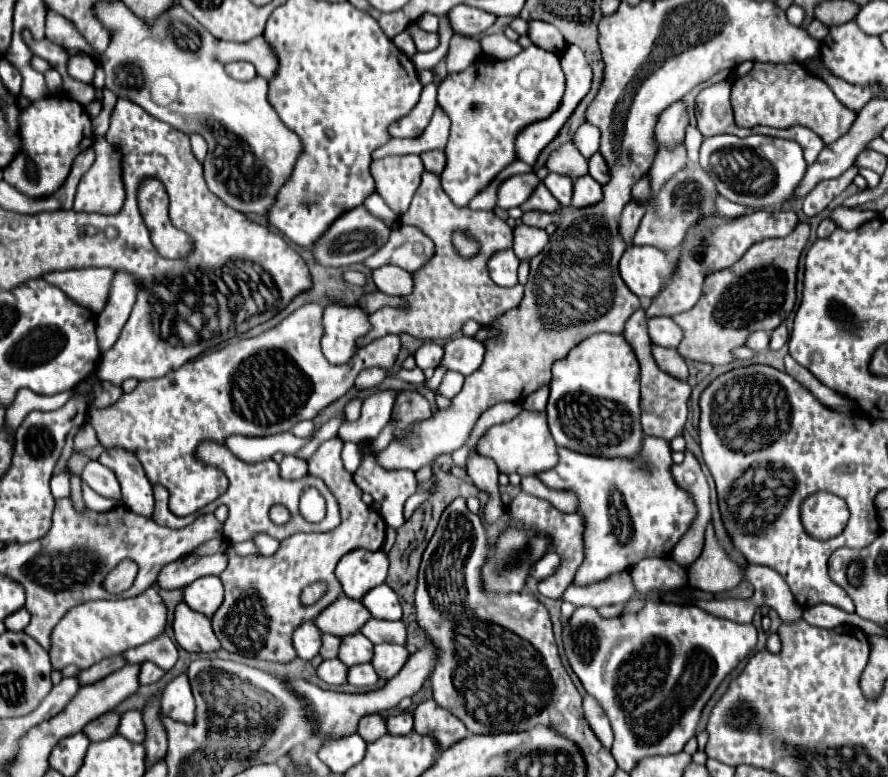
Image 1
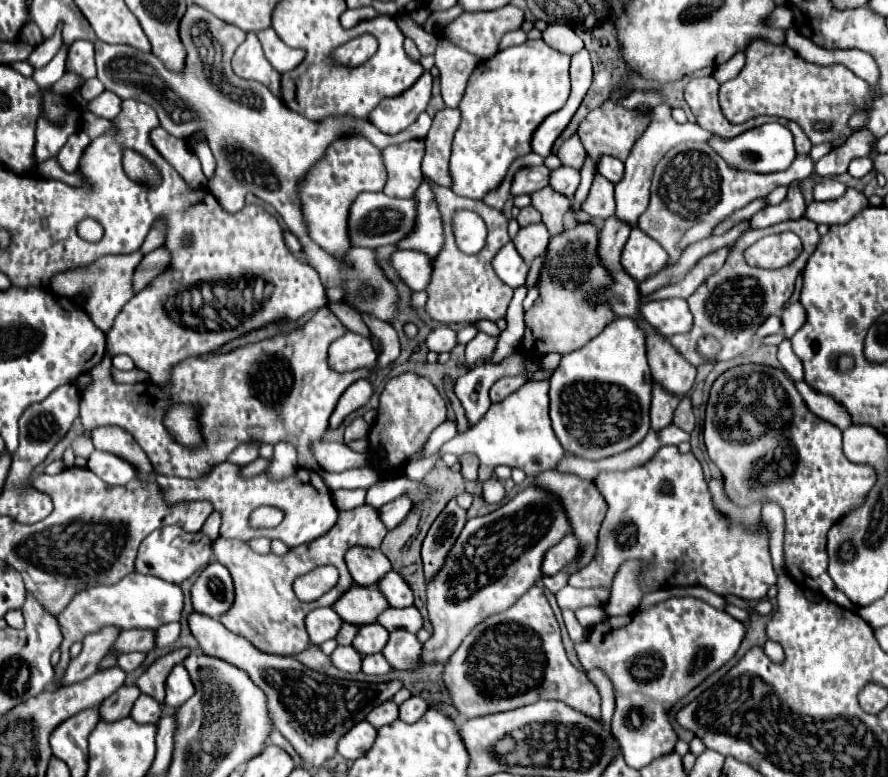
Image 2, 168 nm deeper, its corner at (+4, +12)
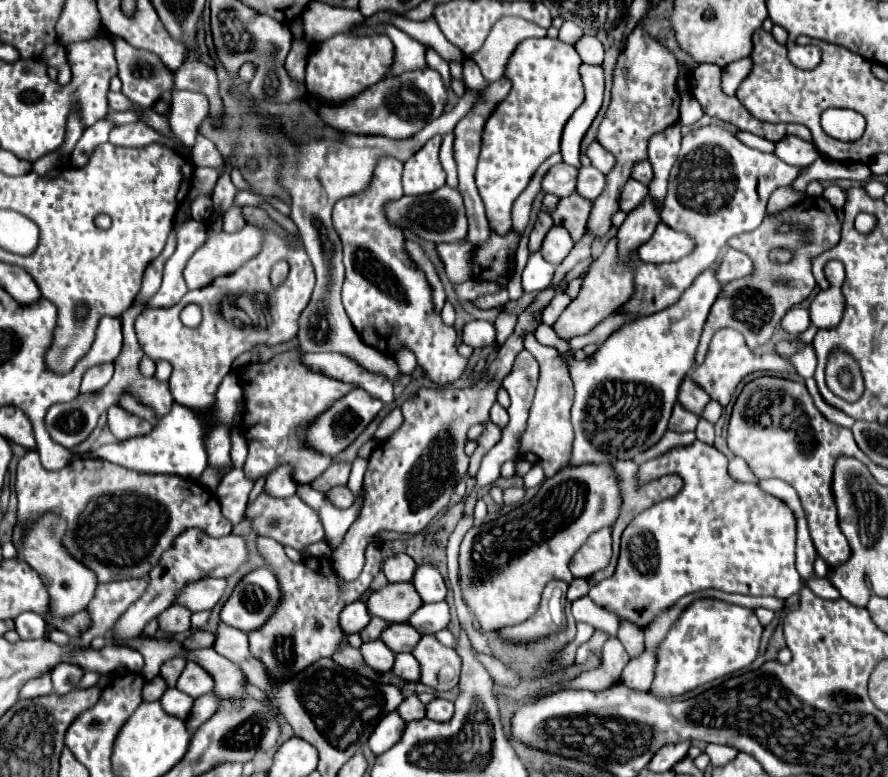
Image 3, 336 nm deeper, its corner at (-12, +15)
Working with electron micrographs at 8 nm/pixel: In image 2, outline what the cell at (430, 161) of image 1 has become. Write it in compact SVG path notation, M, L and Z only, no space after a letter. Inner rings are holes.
M442 109L436 113L436 117L432 121L432 129L428 131L428 135L424 139L426 155L422 161L422 173L438 185L450 187L448 161L450 161L452 137L456 133L458 123L460 123L458 109Z

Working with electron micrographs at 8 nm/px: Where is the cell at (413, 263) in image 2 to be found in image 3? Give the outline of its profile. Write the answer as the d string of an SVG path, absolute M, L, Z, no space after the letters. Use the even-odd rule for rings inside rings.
M468 240L452 242L452 244L438 244L438 252L440 252L440 258L446 266L446 274L454 284L474 278L472 248L476 248L476 246L470 244Z

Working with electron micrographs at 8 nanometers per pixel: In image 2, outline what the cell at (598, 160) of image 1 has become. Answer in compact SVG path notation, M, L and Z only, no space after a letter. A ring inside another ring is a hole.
M602 155L598 159L598 173L604 175L608 181L618 183L622 179L622 161L614 159L610 155Z

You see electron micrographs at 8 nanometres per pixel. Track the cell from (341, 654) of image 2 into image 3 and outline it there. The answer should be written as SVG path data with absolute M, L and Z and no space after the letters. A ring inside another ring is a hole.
M382 640L364 642L362 648L360 648L360 652L362 652L366 664L370 668L374 668L376 672L388 672L388 670L392 670L396 654Z

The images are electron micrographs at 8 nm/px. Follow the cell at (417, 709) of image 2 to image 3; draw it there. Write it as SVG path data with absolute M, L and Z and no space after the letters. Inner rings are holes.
M436 698L426 706L426 716L436 722L446 722L448 718L452 718L452 714L454 714L454 704L450 700Z

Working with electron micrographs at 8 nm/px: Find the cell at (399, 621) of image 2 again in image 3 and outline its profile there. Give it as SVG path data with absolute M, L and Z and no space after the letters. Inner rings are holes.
M446 602L424 604L420 610L416 610L412 614L412 618L408 622L422 634L436 634L438 630L444 630L448 626L450 608Z

